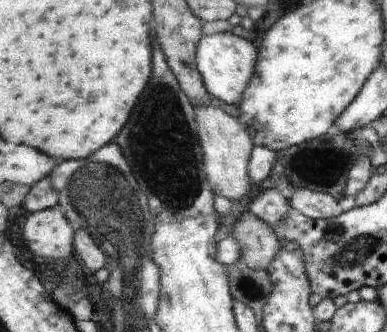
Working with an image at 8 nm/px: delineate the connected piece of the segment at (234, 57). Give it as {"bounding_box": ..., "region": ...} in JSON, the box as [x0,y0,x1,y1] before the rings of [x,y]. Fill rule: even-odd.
{"bounding_box":[196,32,256,107],"region":[[[232,32],[201,36],[197,43],[196,65],[203,79],[204,87],[211,97],[238,107],[246,86],[256,70],[256,49],[245,38],[240,39]]]}

